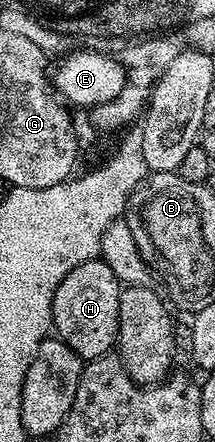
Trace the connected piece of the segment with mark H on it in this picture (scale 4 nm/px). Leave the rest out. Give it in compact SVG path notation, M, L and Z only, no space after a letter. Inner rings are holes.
M95 260L72 268L72 272L68 272L64 280L60 280L60 288L56 288L56 296L52 300L53 333L83 360L99 358L111 353L118 340L118 313L120 312L121 295L118 278L112 272L112 268L108 268L106 262Z

